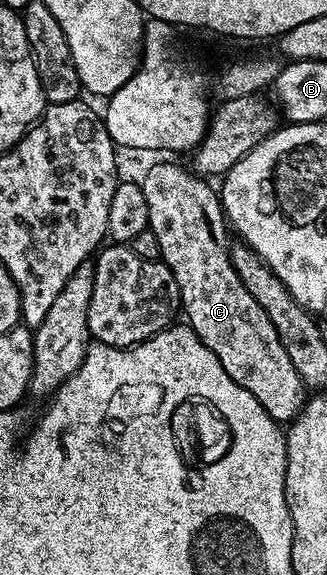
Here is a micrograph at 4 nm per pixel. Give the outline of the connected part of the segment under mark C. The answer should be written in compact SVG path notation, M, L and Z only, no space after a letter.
M160 161L150 166L139 184L146 195L148 229L158 237L161 248L159 260L170 267L174 283L178 283L182 313L188 316L185 317L187 324L192 326L198 339L202 339L202 343L214 351L218 363L222 363L226 375L230 375L234 383L246 387L246 391L250 391L250 395L262 403L262 407L277 423L290 423L304 408L306 386L298 371L294 371L294 363L290 363L290 355L286 355L286 347L282 347L282 339L278 339L274 323L270 323L266 311L258 307L258 299L246 291L242 279L238 279L234 271L228 257L229 246L224 245L226 218L217 190L211 189L208 186L211 184L191 168L183 169L172 161Z

